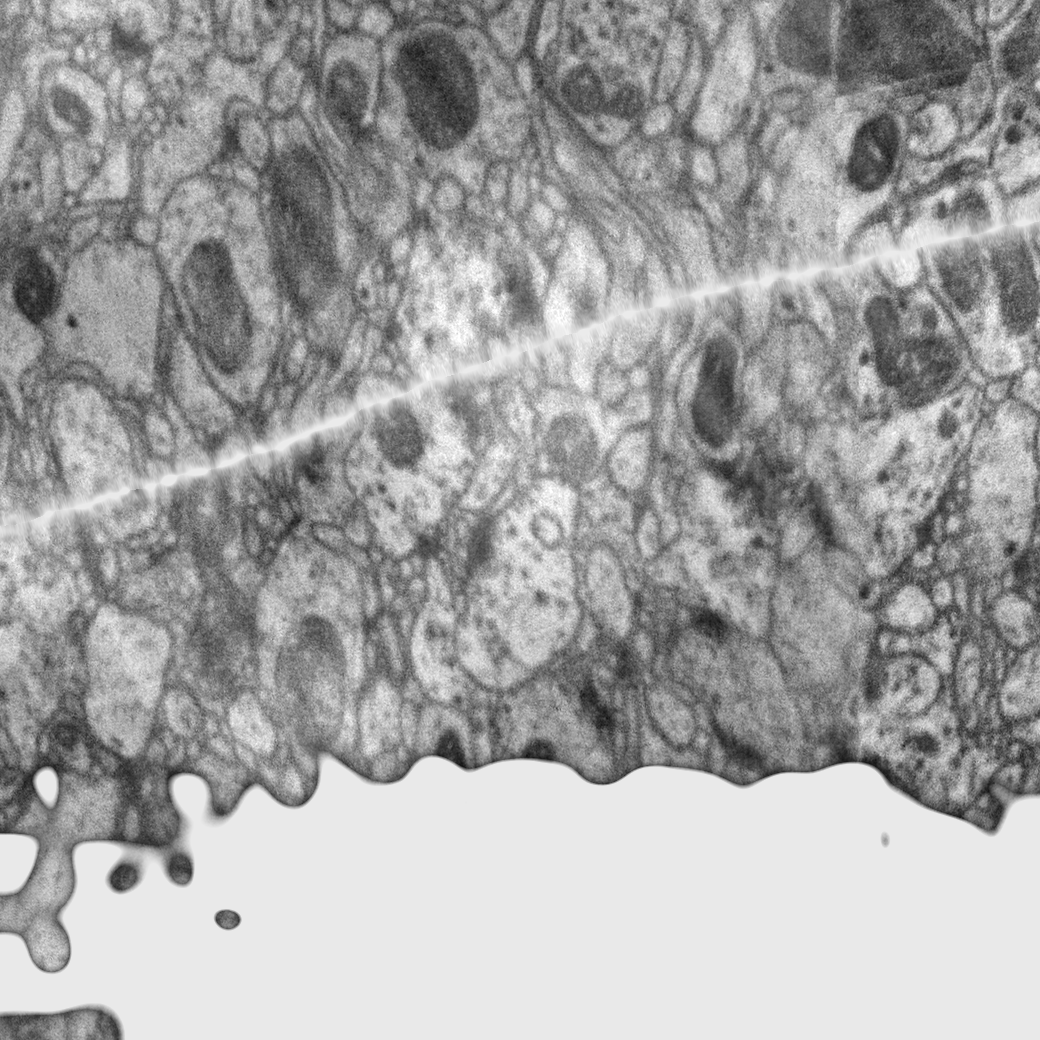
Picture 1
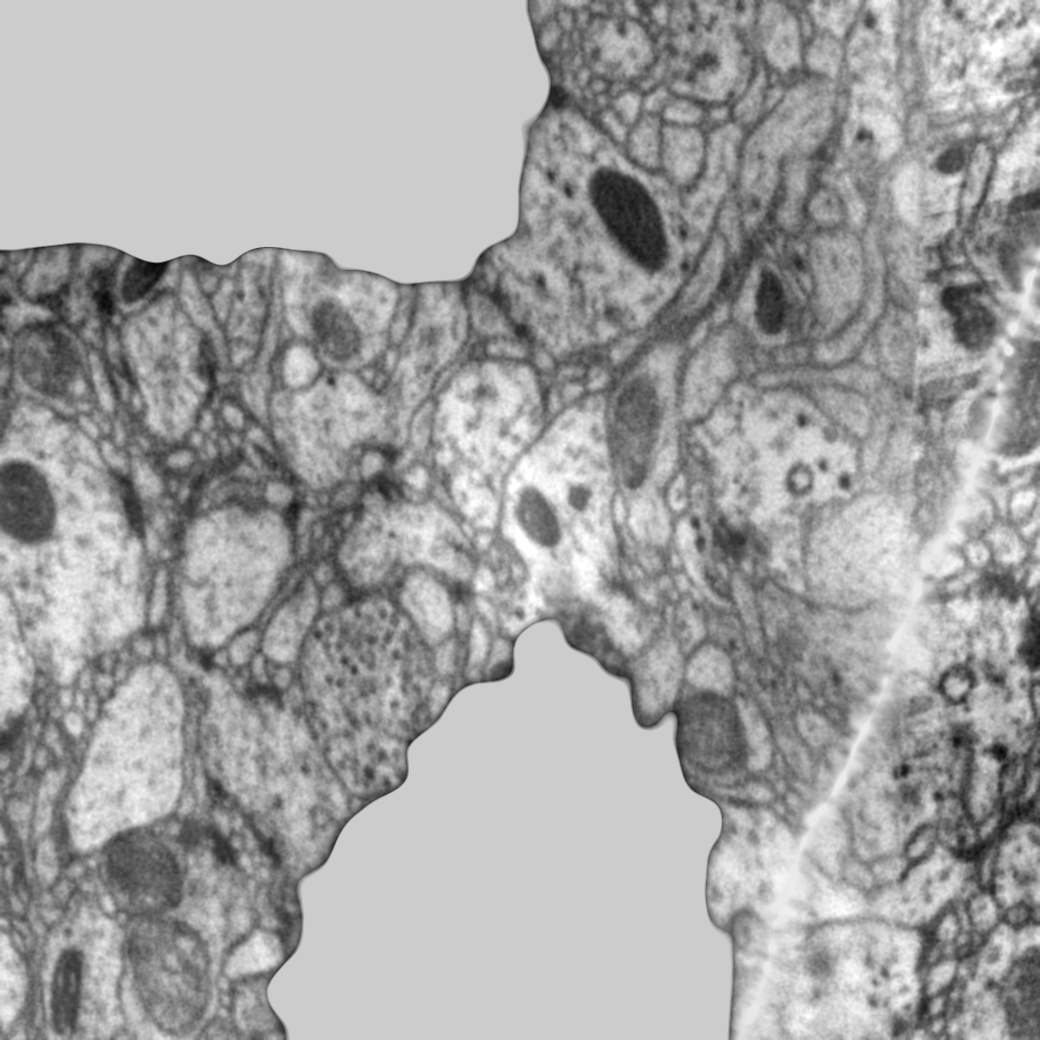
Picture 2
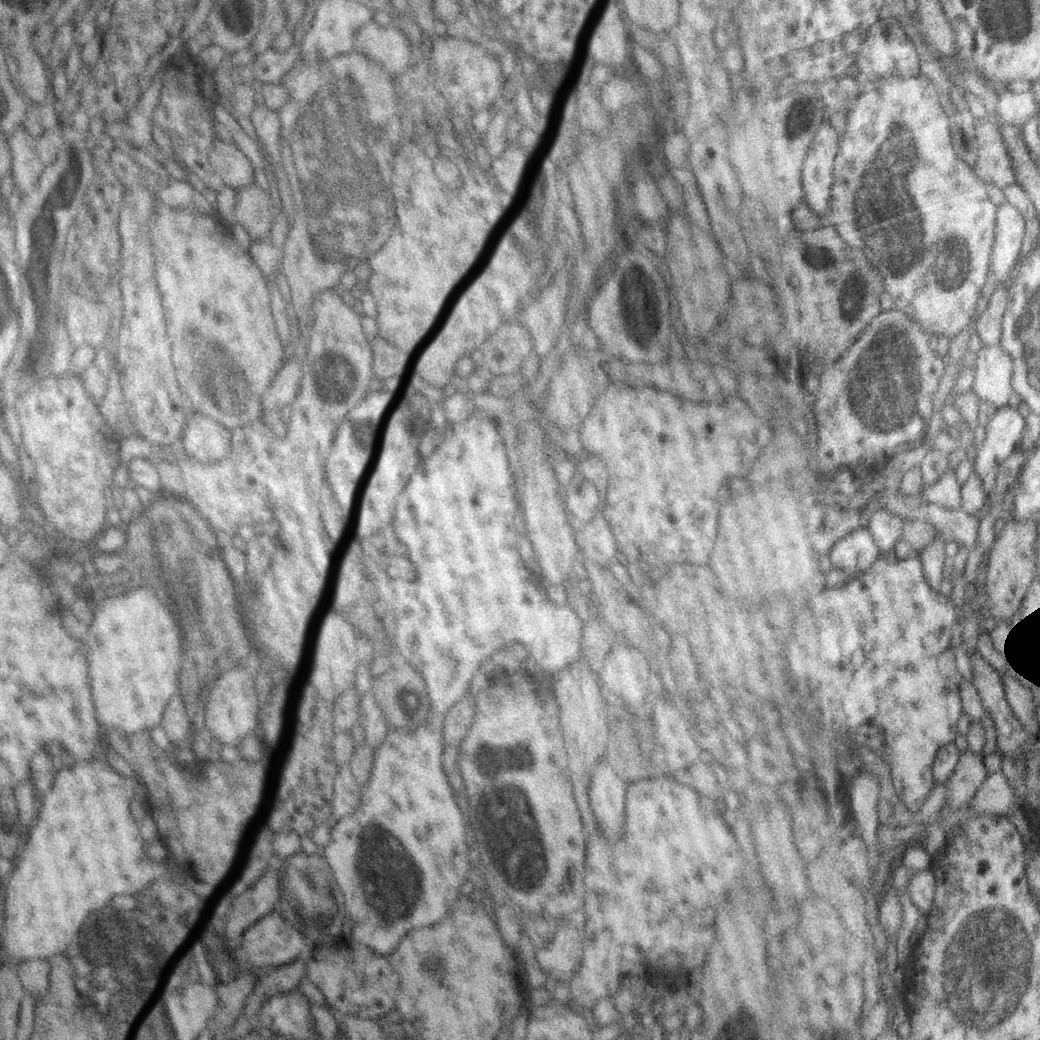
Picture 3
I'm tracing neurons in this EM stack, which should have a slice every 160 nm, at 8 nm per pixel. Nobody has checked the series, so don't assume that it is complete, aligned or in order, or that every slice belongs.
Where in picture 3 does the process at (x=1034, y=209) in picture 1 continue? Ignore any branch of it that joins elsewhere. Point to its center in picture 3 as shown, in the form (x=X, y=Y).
(x=1014, y=108)

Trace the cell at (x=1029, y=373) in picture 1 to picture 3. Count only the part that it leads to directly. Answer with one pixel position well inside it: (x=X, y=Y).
(x=990, y=327)

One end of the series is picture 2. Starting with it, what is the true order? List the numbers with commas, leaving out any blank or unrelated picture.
2, 3, 1

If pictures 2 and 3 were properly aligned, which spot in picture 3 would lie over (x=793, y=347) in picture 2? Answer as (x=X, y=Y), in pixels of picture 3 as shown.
(x=663, y=329)

